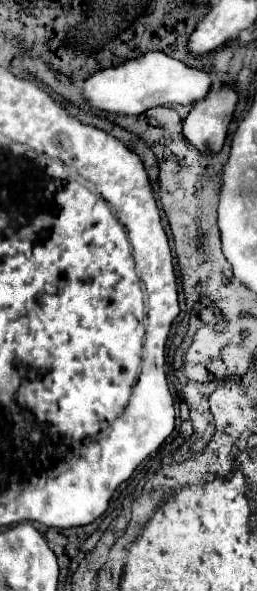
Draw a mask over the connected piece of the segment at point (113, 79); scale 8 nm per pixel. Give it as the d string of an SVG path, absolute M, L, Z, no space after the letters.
M147 52L145 56L127 60L117 68L95 72L91 78L85 80L83 96L91 108L97 108L101 112L131 116L131 114L143 114L149 108L163 104L193 104L205 98L209 88L211 88L209 74L189 68L183 62L169 58L163 52Z

